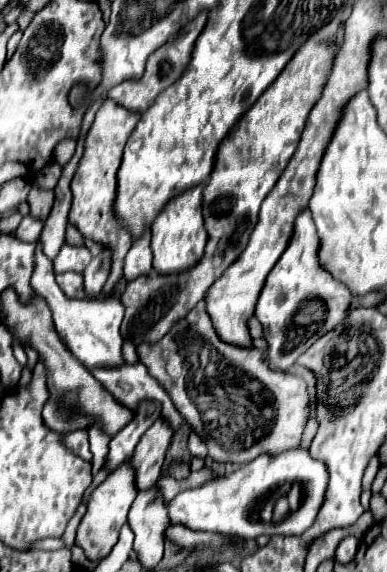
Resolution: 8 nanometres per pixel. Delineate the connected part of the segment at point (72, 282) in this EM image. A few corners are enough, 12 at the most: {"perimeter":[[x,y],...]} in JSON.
{"perimeter":[[57,275],[57,285],[71,299],[87,299],[83,275]]}

